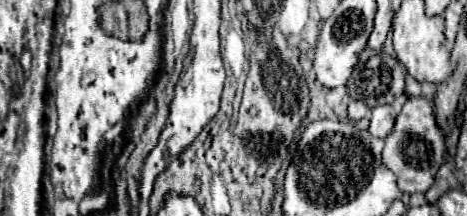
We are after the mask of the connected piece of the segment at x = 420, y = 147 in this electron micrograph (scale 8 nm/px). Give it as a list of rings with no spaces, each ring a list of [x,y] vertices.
[[[407,98],[401,114],[395,120],[395,130],[385,138],[387,150],[383,150],[383,164],[397,174],[401,192],[425,194],[433,184],[437,170],[447,162],[447,134],[435,120],[435,104],[429,98]]]

